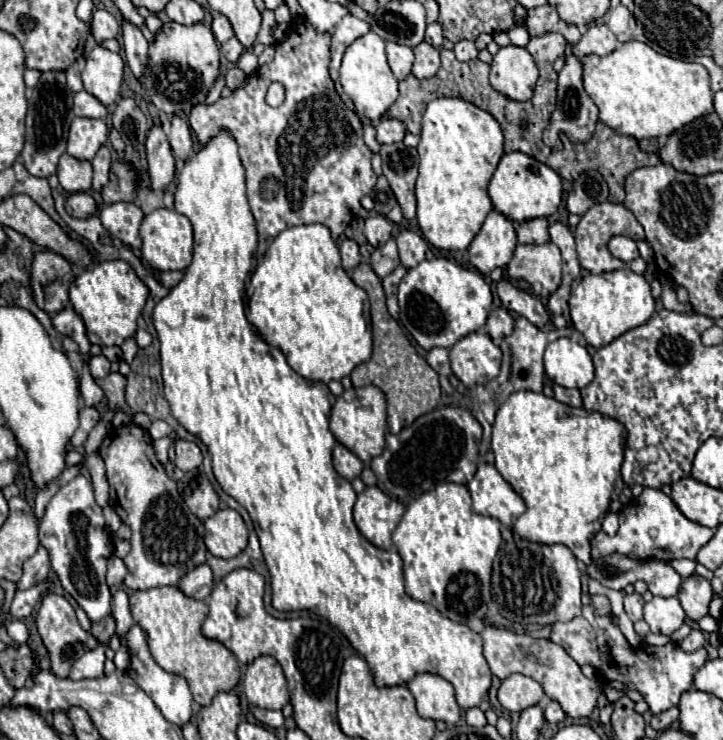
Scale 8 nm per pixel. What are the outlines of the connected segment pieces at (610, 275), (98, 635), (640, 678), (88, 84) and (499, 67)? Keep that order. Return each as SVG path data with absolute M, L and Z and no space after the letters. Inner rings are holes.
M625 267L601 275L585 273L579 285L571 291L569 311L573 327L583 333L587 343L593 347L603 347L609 345L619 335L623 335L625 331L647 323L655 311L655 299L645 277Z
M107 617L107 619L103 619L101 623L93 623L91 629L89 629L89 633L91 633L99 643L109 645L109 639L115 635L115 623L113 623L111 617Z
M585 605L581 615L573 617L565 623L555 623L551 627L549 639L561 645L579 665L593 665L603 679L615 679L629 689L637 689L643 693L649 709L657 715L665 709L671 709L679 703L683 691L693 689L693 677L697 669L707 661L707 651L699 649L695 653L681 651L679 645L663 645L663 647L649 647L641 645L633 649L617 625L613 625L611 617L599 617L593 611L593 605Z
M95 45L95 49L87 57L83 71L85 91L95 95L105 105L115 103L119 99L123 69L125 63L119 53L113 53L103 45Z
M507 45L497 51L491 63L491 85L515 101L527 101L533 95L539 71L525 47Z

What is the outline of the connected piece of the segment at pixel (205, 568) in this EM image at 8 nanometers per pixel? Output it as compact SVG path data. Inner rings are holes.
M199 565L197 569L189 571L181 579L179 587L183 589L185 595L189 595L193 599L201 599L201 601L207 599L213 591L213 573L211 573L209 565Z

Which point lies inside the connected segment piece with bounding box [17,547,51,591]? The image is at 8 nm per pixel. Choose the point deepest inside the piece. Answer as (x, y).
(35, 569)

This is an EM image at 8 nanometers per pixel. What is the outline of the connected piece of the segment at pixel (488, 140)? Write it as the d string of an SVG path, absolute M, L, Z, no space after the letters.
M441 97L427 105L423 115L419 151L419 177L417 177L417 223L423 237L437 249L463 251L469 247L473 237L479 233L485 217L493 209L493 203L487 195L487 185L497 169L499 159L503 157L503 133L493 115L479 109L477 105L459 99L459 97Z

